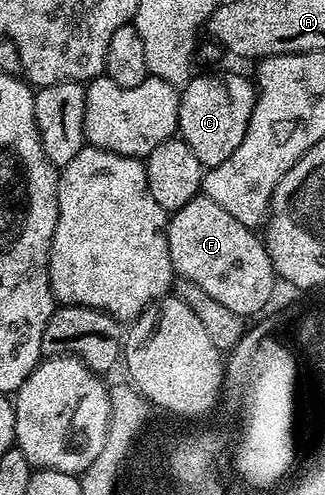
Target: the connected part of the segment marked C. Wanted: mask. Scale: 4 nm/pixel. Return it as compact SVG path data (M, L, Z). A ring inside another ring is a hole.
M202 74L191 77L188 85L180 90L180 116L178 117L178 134L182 141L196 152L196 160L204 168L224 164L236 148L240 148L240 140L244 140L244 132L248 132L248 120L252 116L254 99L256 97L256 86L242 74Z

